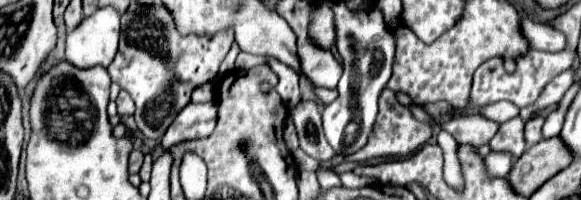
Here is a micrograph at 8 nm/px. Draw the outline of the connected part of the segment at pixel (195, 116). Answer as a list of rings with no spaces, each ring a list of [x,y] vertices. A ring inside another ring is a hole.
[[[188,103],[172,121],[168,131],[162,135],[160,145],[164,149],[184,141],[208,137],[216,127],[216,103]]]

